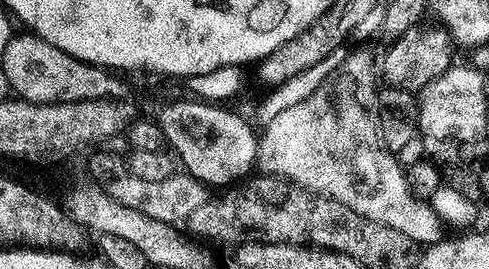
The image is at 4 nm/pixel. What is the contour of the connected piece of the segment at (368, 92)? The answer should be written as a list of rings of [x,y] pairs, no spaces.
[[[353,50],[342,62],[334,65],[333,71],[307,96],[307,100],[299,100],[299,104],[291,104],[284,112],[279,112],[275,120],[264,123],[257,140],[256,169],[262,175],[284,178],[297,186],[330,198],[351,212],[359,212],[367,220],[375,220],[375,224],[387,224],[387,228],[395,228],[395,232],[403,232],[412,242],[432,244],[441,241],[443,223],[435,216],[432,206],[422,198],[416,198],[405,179],[405,172],[396,154],[389,153],[381,142],[381,132],[377,124],[379,116],[379,66],[373,62],[373,54],[369,50]]]

